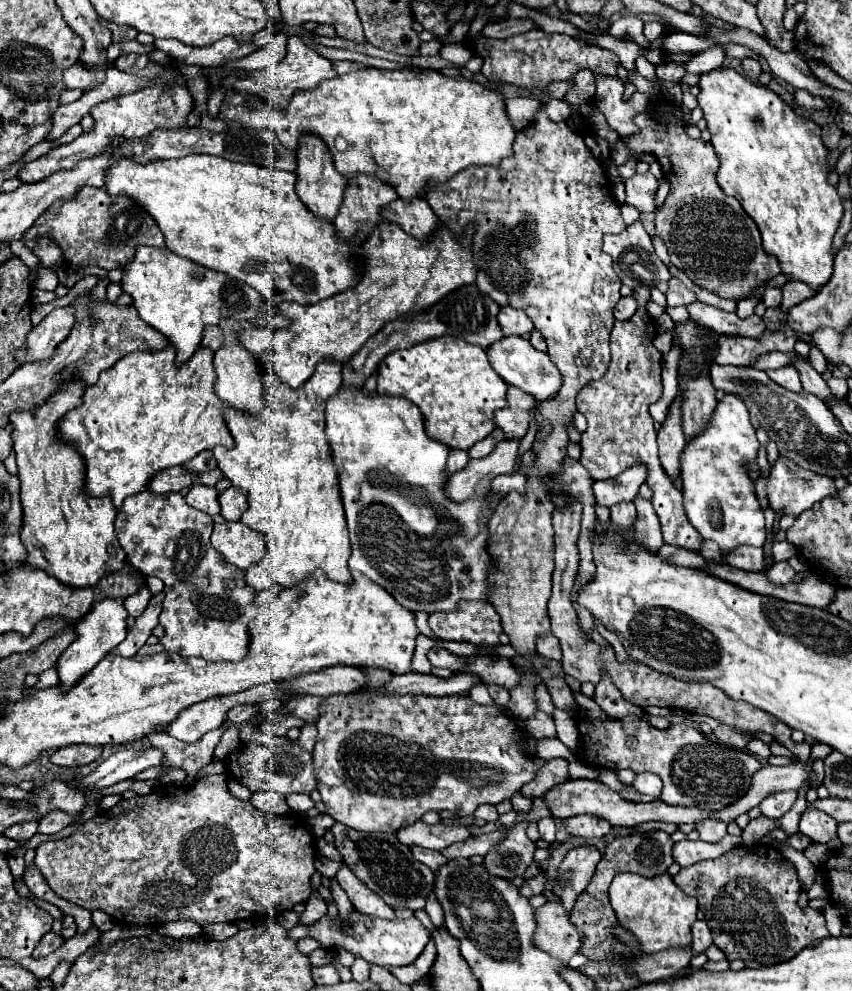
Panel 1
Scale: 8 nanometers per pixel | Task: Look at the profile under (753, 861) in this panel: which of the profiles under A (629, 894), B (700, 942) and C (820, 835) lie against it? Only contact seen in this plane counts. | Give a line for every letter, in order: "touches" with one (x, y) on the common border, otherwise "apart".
A: touches (685, 892)
B: touches (710, 930)
C: apart

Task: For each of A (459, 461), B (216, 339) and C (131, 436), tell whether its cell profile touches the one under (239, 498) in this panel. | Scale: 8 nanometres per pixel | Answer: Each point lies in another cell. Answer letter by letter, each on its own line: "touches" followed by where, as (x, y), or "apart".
A: apart
B: apart
C: apart

